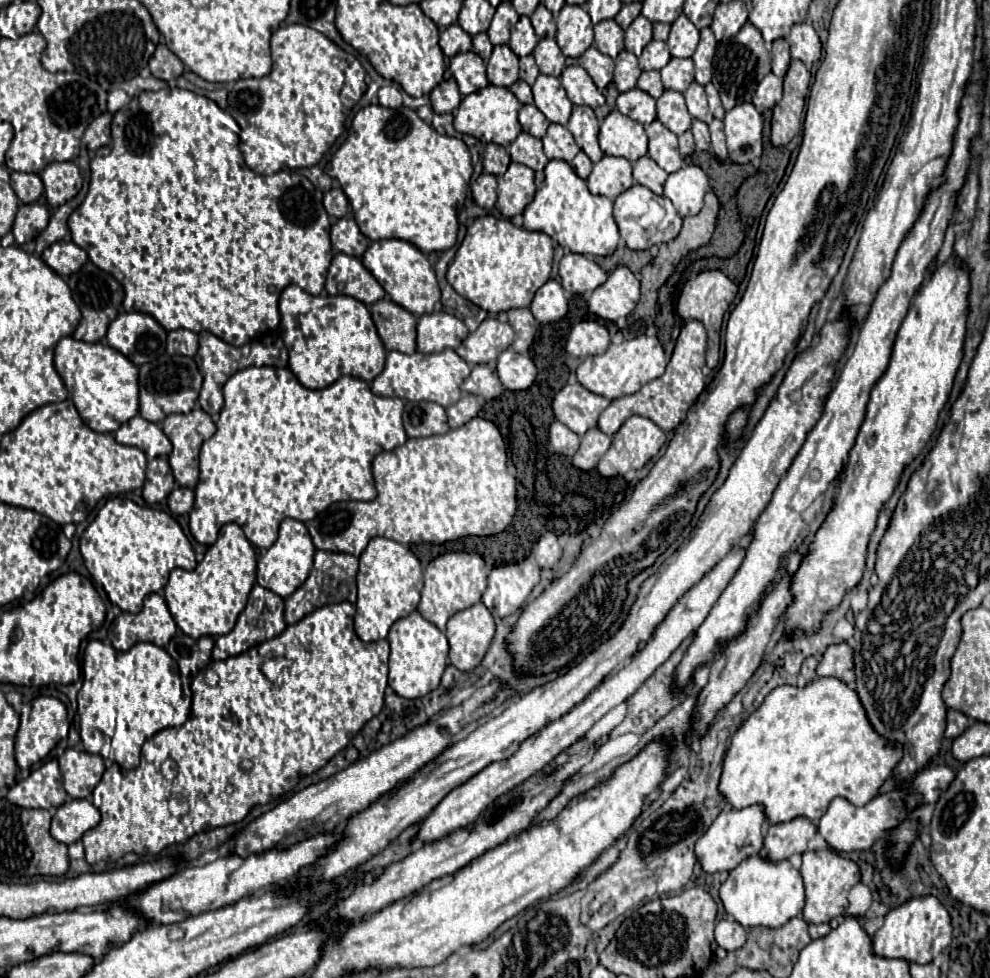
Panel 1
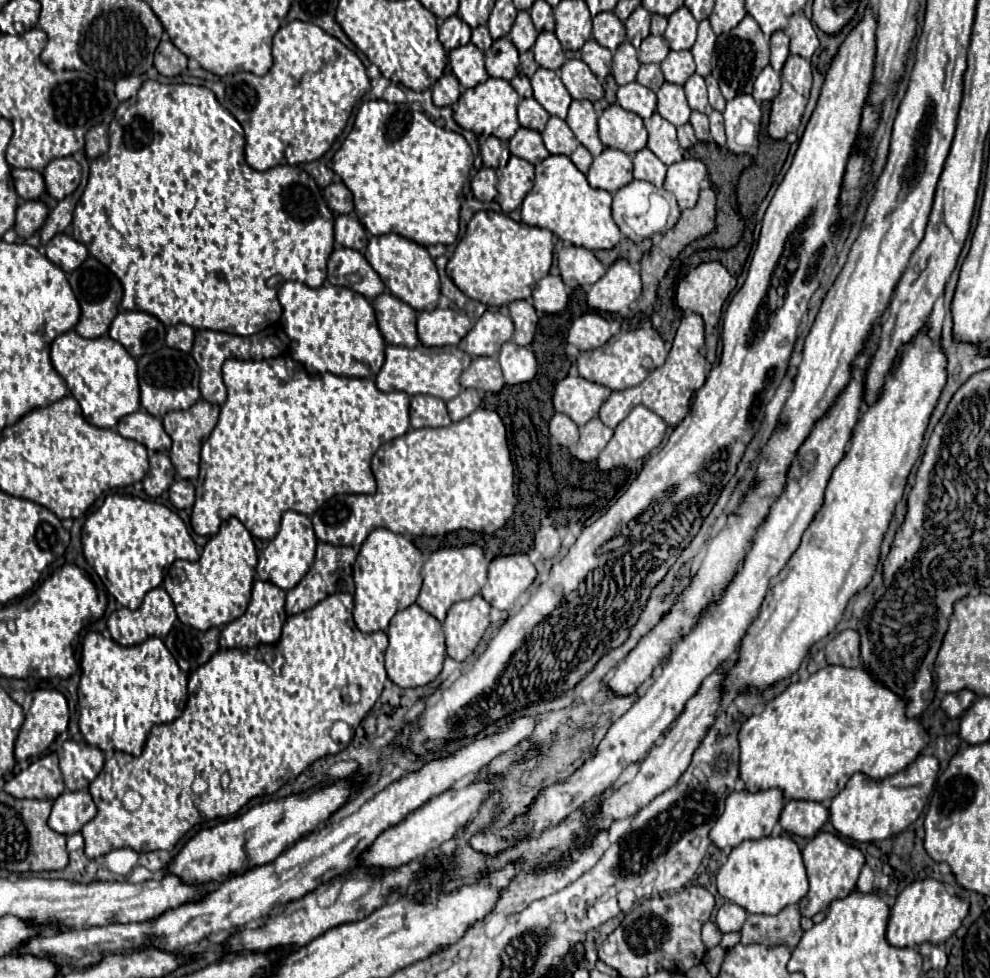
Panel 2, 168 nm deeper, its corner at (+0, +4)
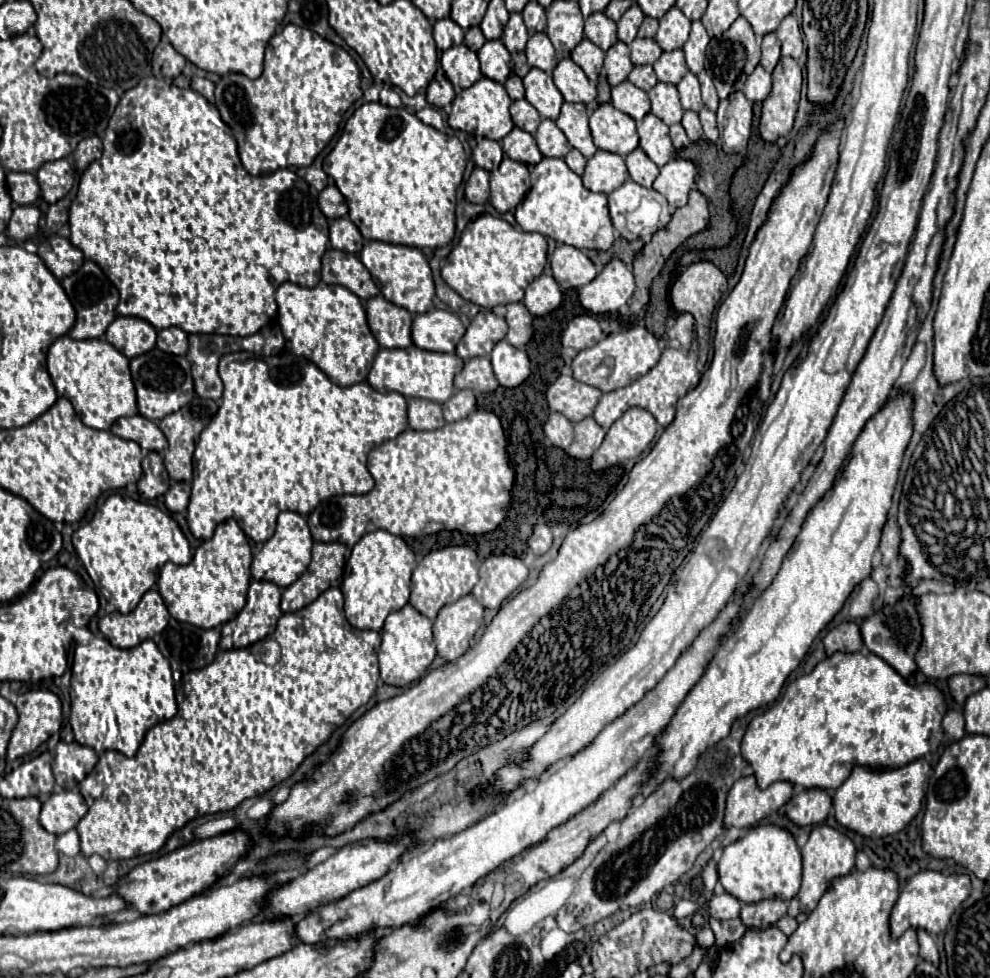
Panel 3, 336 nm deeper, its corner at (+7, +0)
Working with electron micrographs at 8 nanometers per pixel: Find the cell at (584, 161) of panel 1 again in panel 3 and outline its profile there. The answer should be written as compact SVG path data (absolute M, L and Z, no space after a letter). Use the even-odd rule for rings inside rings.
M571 148L571 152L565 156L565 162L567 162L567 166L575 172L575 174L583 174L583 170L585 170L585 158L583 158L583 154L579 152L579 150L575 150L575 148Z

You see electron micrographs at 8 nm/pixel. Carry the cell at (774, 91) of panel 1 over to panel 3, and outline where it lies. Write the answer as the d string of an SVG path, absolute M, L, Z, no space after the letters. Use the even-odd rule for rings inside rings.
M757 66L753 74L747 78L743 94L751 102L763 102L769 92L771 92L771 74L765 72L763 66Z

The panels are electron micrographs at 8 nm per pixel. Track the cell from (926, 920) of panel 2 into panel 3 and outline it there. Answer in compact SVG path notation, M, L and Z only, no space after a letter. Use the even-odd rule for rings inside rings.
M923 870L923 872L915 874L913 878L907 880L907 884L903 886L903 890L891 910L891 918L889 918L891 938L897 940L909 928L927 930L931 936L945 932L951 916L967 900L969 892L971 892L971 882L969 882L969 876L965 876L965 874L943 876L941 872L933 872L933 870Z

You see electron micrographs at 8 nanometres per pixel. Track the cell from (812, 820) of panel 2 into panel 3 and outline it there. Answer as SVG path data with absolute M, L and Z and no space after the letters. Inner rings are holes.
M797 790L785 804L785 816L795 826L821 824L831 810L831 796L825 790Z

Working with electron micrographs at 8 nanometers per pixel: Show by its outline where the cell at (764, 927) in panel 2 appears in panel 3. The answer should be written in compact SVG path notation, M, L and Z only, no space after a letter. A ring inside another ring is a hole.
M763 900L757 904L743 904L741 908L741 920L747 926L747 932L767 930L785 914L787 904L783 900Z

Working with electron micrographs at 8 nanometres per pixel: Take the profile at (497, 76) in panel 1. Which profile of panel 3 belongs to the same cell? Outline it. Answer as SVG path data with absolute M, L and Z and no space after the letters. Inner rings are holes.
M489 40L479 52L483 76L503 84L511 74L511 54L501 40Z

